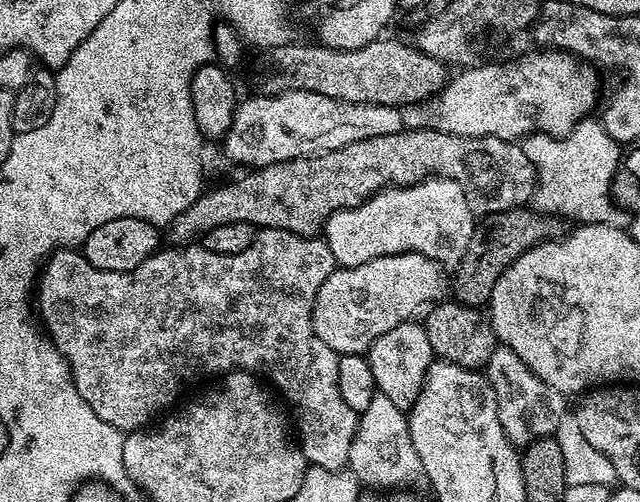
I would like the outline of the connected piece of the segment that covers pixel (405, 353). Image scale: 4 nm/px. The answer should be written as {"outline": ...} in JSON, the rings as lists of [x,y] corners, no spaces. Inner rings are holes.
{"outline":[[[410,321],[400,323],[395,329],[387,329],[387,333],[383,333],[370,345],[367,358],[378,392],[393,402],[400,411],[410,411],[423,389],[429,367],[435,361],[424,326],[420,322]]]}

